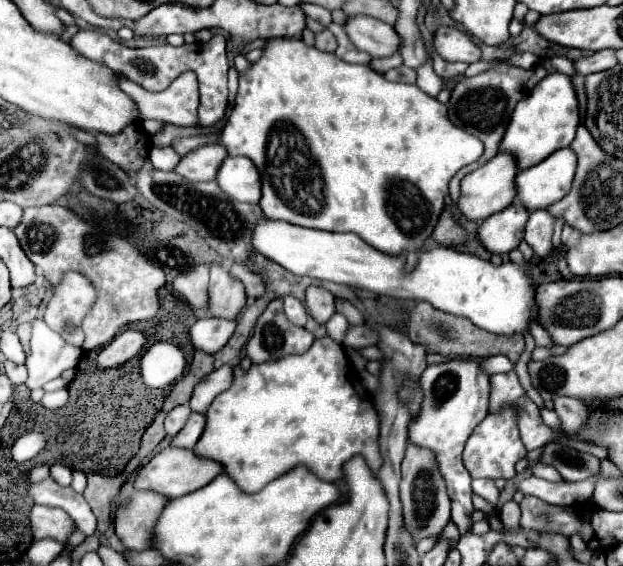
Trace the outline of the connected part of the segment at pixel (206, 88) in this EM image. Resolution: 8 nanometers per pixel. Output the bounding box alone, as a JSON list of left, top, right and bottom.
[71,29,229,127]

